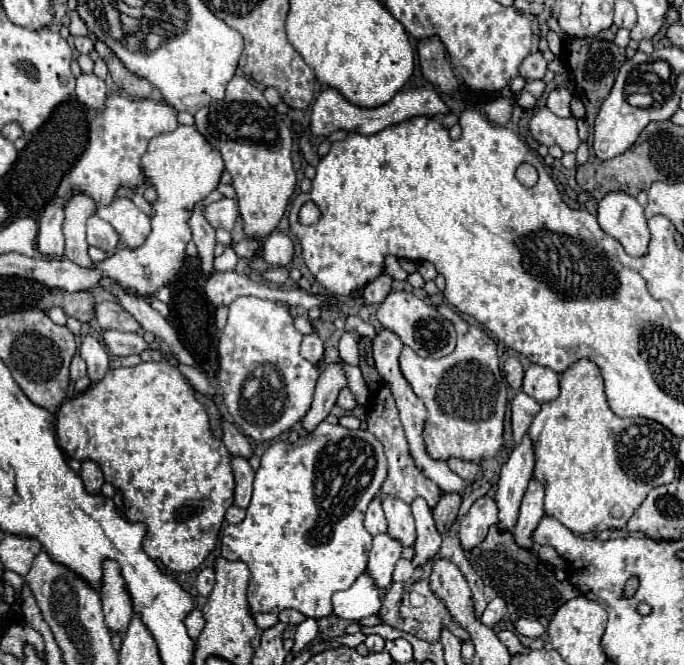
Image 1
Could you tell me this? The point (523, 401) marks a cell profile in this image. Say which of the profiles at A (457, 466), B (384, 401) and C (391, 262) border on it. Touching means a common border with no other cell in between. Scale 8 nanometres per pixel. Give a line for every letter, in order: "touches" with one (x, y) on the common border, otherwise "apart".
A: apart
B: apart
C: apart

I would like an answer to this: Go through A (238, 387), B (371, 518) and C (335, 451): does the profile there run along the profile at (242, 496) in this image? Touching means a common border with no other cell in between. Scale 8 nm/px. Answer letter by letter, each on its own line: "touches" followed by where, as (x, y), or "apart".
A: apart
B: apart
C: touches (252, 490)

